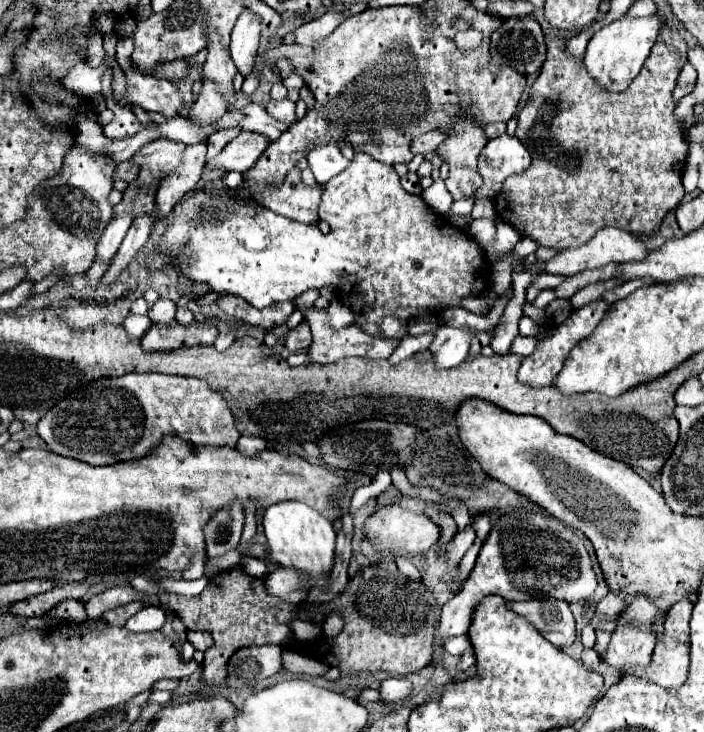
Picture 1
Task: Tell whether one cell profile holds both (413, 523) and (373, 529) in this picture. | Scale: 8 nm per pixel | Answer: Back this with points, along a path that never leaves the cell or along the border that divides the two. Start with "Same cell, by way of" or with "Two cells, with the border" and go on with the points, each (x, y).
Same cell, by way of (393, 527)

